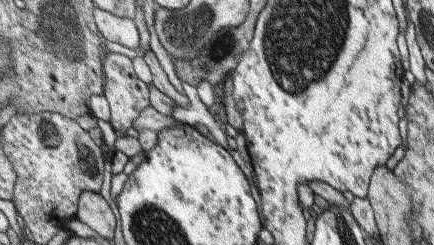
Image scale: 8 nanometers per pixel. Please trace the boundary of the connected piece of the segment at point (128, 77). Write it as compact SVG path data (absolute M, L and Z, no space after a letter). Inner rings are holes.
M105 53L103 66L107 78L104 96L108 100L112 111L110 123L117 134L126 135L126 130L132 128L134 122L140 118L140 114L148 106L151 106L150 85L138 78L132 60L128 56L124 56L124 54Z

